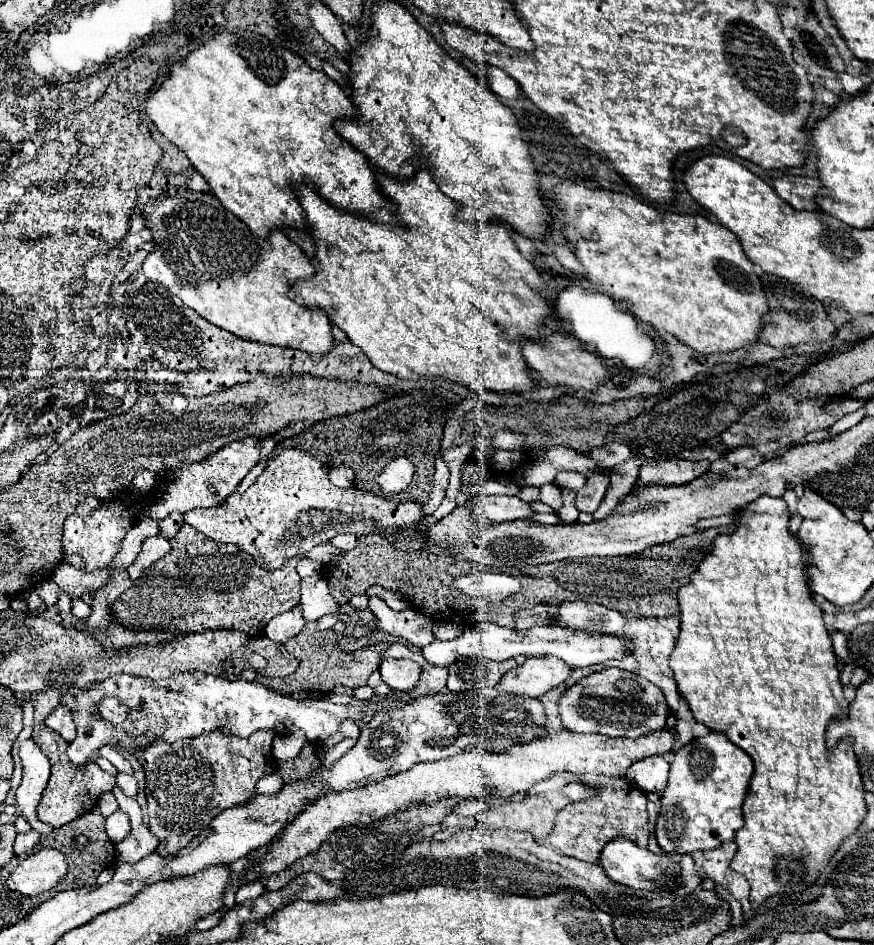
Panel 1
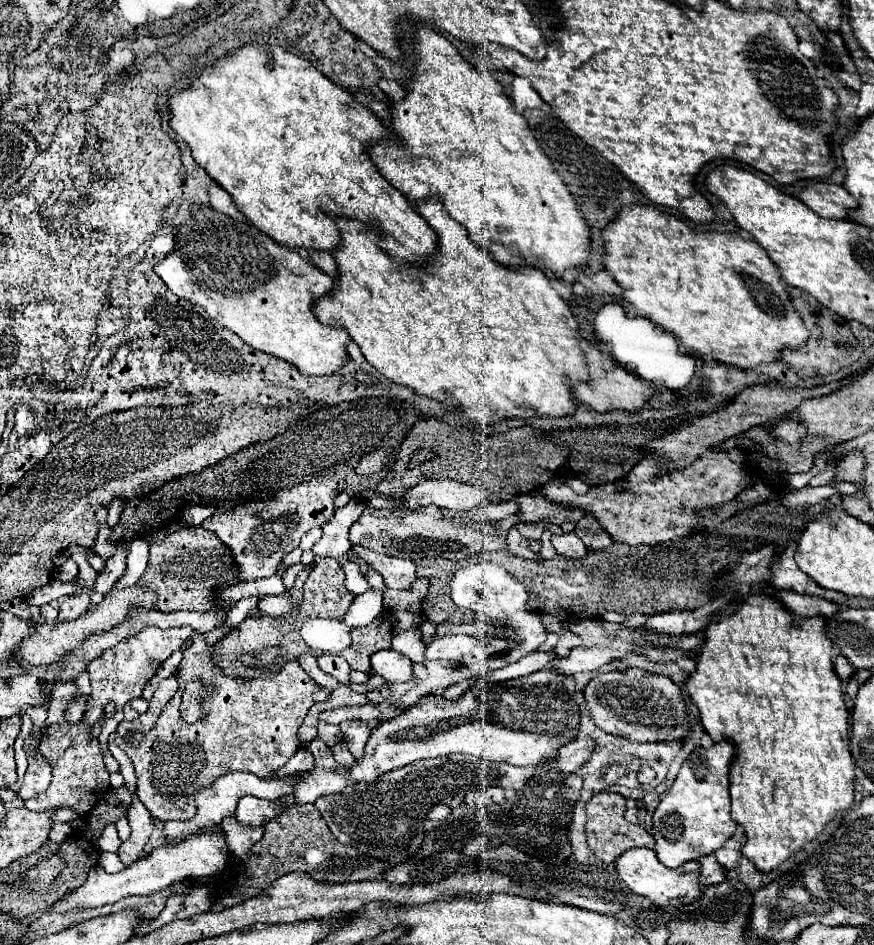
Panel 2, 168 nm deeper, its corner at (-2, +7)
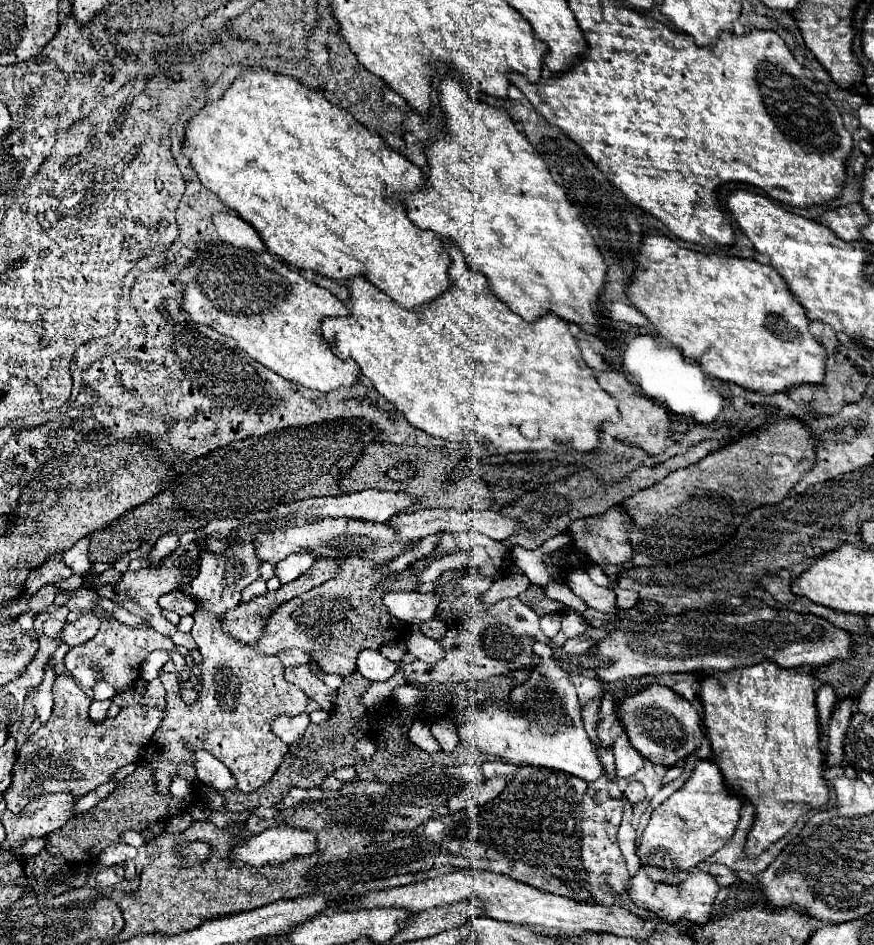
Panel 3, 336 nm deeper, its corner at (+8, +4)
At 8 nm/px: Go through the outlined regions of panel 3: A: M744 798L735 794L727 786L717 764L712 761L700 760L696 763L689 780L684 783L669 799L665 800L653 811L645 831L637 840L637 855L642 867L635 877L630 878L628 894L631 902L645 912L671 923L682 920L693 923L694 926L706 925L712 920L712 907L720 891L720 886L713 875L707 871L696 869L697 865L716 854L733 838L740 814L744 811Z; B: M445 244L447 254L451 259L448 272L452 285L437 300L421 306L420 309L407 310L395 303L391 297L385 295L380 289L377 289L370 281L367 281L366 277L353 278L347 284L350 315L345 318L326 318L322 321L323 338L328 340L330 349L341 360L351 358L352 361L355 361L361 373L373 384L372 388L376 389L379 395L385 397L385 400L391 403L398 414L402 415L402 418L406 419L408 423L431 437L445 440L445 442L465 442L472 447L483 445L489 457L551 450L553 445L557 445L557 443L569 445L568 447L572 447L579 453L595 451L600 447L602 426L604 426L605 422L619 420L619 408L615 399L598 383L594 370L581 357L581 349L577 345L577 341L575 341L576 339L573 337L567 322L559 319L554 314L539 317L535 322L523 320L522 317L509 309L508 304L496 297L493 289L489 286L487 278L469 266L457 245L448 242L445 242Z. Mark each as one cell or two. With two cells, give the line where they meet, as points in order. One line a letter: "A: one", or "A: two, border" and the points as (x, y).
A: two, border (642, 865), (642, 869), (654, 882), (664, 884), (682, 883), (687, 874), (695, 869)
B: one

